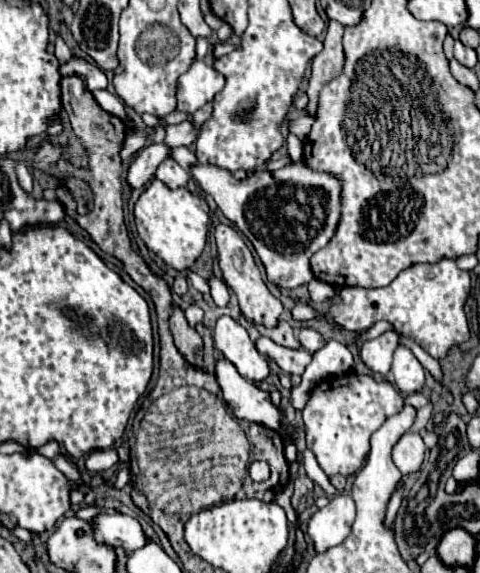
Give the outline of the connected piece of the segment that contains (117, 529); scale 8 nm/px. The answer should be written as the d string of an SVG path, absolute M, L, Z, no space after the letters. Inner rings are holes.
M100 514L92 520L94 538L108 546L122 546L128 552L146 546L146 532L140 522L126 514Z

